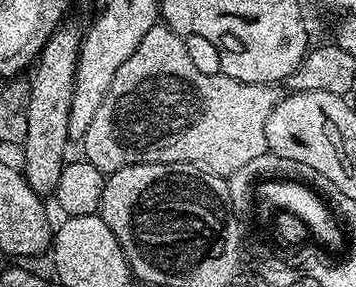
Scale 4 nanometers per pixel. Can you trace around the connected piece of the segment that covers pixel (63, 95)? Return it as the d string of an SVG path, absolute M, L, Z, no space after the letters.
M60 27L44 43L42 52L38 54L37 61L32 66L32 74L29 78L30 94L28 95L28 135L24 135L24 143L20 146L22 162L20 168L22 176L25 177L35 192L39 195L53 194L56 183L60 183L60 171L68 160L66 145L71 144L68 135L68 115L72 111L72 91L76 79L76 63L78 62L78 46L80 44L79 30Z

